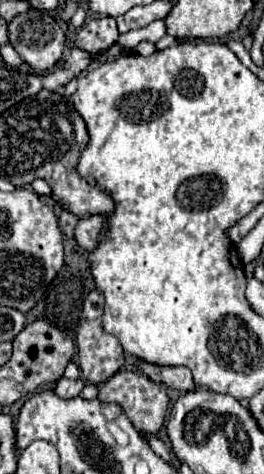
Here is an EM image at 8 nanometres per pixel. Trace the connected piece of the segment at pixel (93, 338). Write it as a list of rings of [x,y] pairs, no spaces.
[[[98,289],[90,291],[84,309],[80,317],[80,327],[76,333],[76,345],[78,345],[78,365],[82,369],[82,377],[90,383],[104,383],[108,381],[122,365],[124,365],[124,349],[118,343],[114,335],[104,333],[102,329],[102,309],[104,309],[104,297]]]

